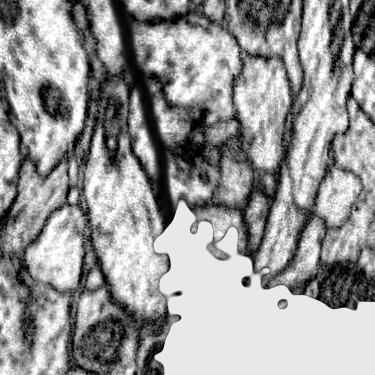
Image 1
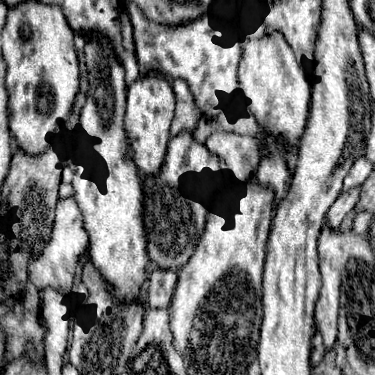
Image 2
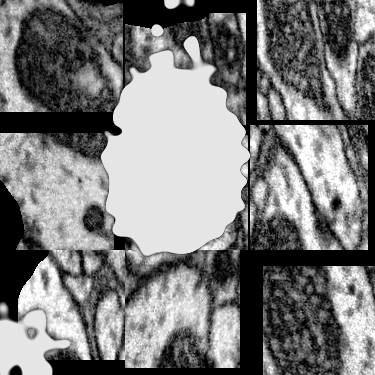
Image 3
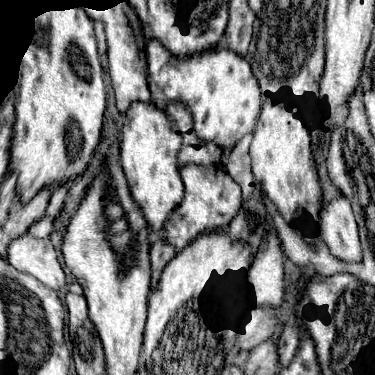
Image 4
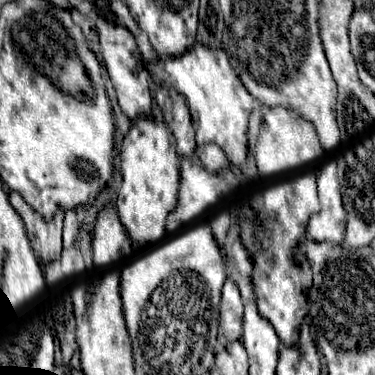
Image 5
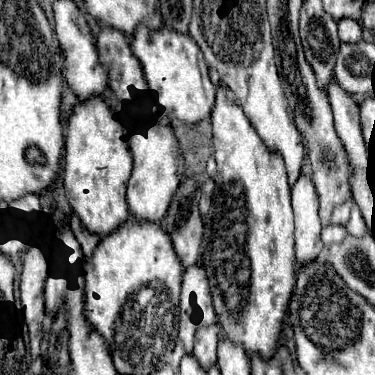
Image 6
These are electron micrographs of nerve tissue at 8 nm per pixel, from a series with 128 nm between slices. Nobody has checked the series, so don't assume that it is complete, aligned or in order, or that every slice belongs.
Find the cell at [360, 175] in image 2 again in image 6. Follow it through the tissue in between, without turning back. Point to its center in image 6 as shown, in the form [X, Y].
[306, 207]

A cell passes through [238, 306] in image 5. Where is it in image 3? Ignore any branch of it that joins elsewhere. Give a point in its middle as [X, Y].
[227, 346]

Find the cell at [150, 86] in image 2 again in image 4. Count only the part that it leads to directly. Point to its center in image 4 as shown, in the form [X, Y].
[148, 142]

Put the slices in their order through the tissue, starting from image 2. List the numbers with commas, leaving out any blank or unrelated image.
2, 1, 4, 5, 6, 3

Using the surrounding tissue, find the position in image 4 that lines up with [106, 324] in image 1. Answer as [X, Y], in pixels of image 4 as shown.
[96, 333]

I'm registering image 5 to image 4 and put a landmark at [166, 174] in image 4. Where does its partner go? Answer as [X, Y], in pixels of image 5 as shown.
[164, 177]

